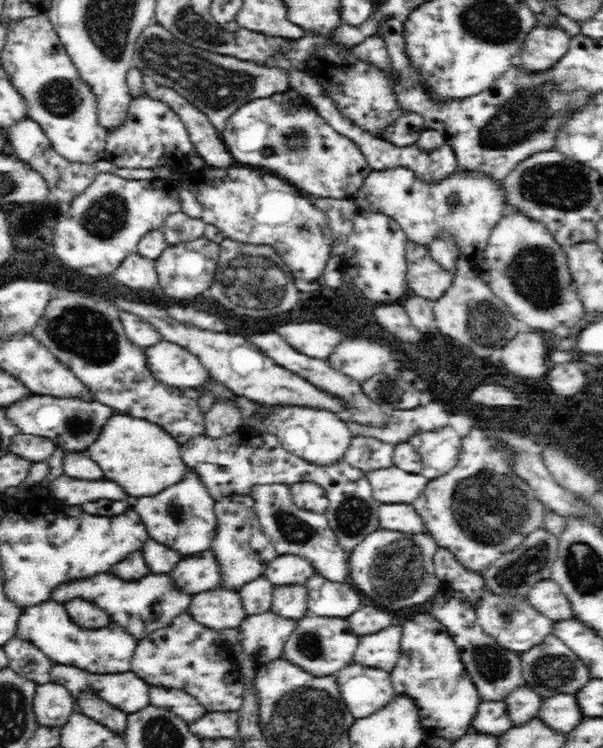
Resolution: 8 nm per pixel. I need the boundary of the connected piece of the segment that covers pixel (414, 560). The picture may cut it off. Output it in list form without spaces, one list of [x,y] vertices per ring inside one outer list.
[[[379,528],[371,532],[364,540],[348,554],[350,584],[364,596],[372,600],[372,606],[380,611],[398,613],[402,608],[412,606],[426,606],[439,592],[443,585],[436,576],[433,567],[433,556],[437,551],[437,544],[425,534],[404,534],[403,532],[390,532]]]

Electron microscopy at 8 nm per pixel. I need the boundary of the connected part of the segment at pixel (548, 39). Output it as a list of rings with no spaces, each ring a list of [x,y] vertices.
[[[536,26],[529,32],[521,43],[522,50],[516,60],[516,64],[525,72],[546,72],[547,69],[554,68],[554,64],[558,62],[566,54],[569,47],[571,37],[557,26]]]

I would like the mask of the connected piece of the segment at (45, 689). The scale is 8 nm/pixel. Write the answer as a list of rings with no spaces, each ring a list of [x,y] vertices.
[[[48,682],[37,686],[33,696],[33,713],[39,727],[60,728],[76,711],[73,697],[61,684]]]

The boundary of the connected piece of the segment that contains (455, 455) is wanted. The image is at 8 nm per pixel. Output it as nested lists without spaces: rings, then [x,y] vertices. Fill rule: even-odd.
[[[441,428],[436,432],[418,434],[409,443],[420,455],[420,473],[432,480],[454,468],[460,456],[462,437],[454,428]]]

